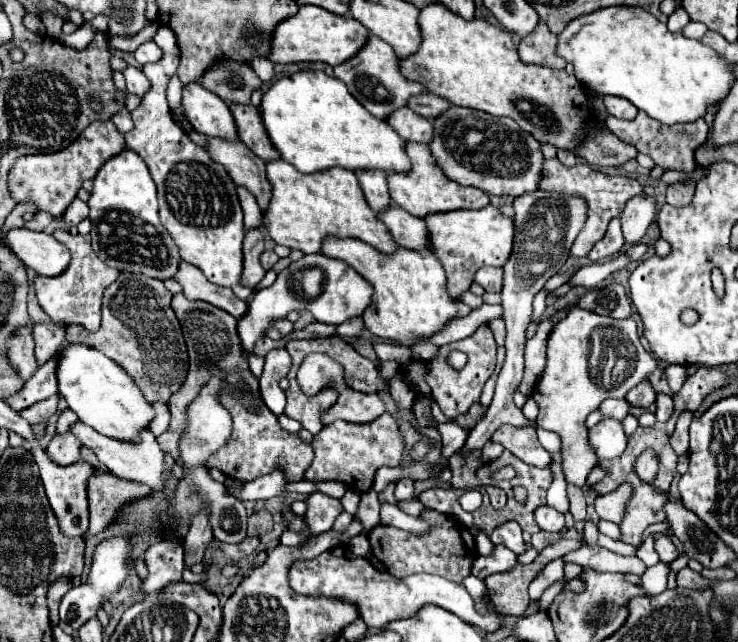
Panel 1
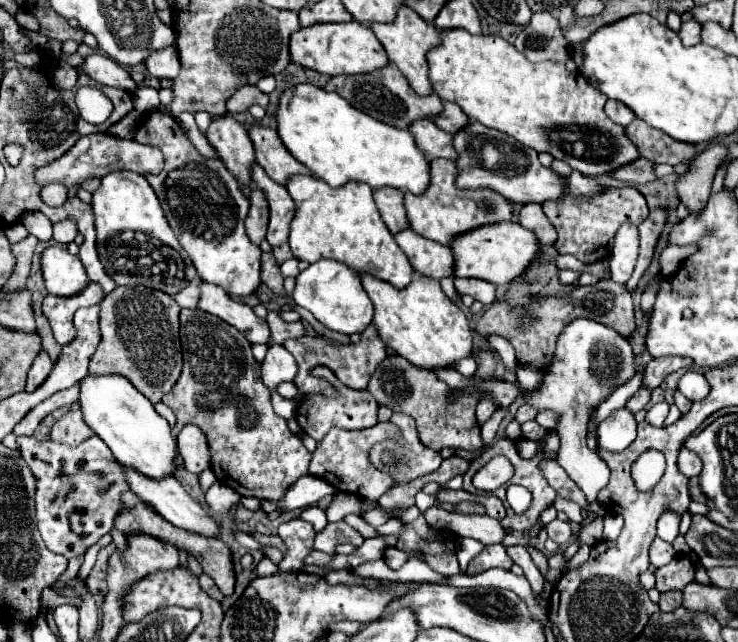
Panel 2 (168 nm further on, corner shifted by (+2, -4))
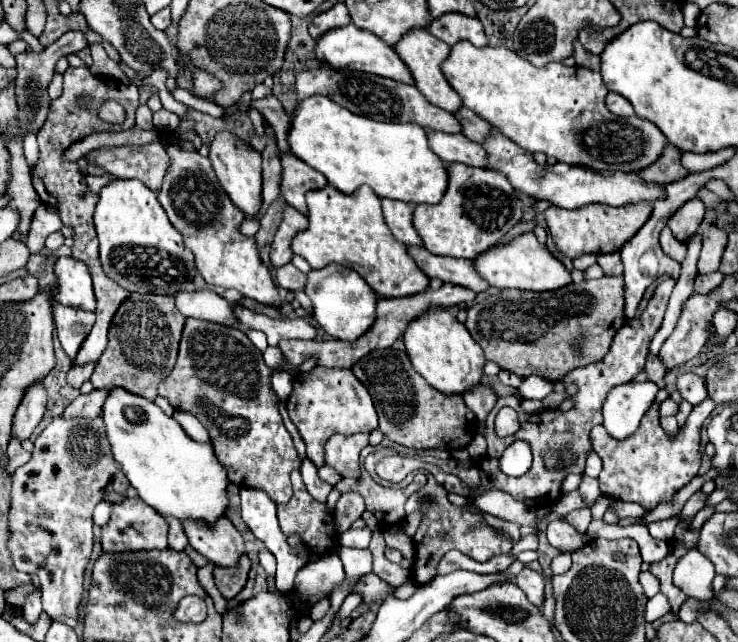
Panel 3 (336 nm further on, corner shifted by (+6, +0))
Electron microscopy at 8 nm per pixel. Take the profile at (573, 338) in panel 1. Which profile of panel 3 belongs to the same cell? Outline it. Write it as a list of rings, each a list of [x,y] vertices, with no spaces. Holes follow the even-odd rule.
[[[584,475],[582,483],[580,483],[580,495],[582,495],[582,501],[584,503],[594,503],[600,495],[600,489],[598,489],[598,479],[590,479],[588,475]]]

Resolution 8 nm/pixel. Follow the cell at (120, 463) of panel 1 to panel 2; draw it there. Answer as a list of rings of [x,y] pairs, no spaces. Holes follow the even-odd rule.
[[[124,467],[124,479],[130,487],[132,493],[136,493],[146,505],[154,507],[160,515],[164,515],[164,519],[168,519],[172,525],[176,527],[182,527],[186,531],[194,531],[194,533],[200,533],[200,535],[206,535],[206,537],[216,537],[218,533],[218,527],[216,523],[206,515],[206,511],[184,491],[184,487],[180,485],[180,481],[172,475],[164,475],[162,479],[152,479],[132,467]]]

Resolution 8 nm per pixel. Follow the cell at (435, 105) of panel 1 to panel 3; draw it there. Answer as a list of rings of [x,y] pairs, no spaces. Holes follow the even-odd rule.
[[[462,107],[462,111],[456,113],[456,117],[462,123],[462,133],[472,139],[474,143],[484,143],[484,139],[492,133],[492,125],[486,123],[482,117],[478,117],[472,109]]]

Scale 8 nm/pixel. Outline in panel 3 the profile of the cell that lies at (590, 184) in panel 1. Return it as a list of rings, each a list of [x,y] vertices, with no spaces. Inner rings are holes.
[[[638,203],[628,207],[608,207],[608,205],[584,205],[580,209],[560,209],[560,207],[548,207],[544,211],[548,231],[558,245],[558,249],[574,259],[582,253],[614,253],[620,251],[636,233],[638,229],[648,221],[652,215],[652,203]]]

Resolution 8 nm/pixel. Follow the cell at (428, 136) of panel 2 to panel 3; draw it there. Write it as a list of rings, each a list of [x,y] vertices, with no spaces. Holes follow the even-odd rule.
[[[428,131],[432,151],[444,163],[464,163],[470,167],[488,169],[488,153],[482,145],[472,143],[464,135],[444,135],[436,131]]]

